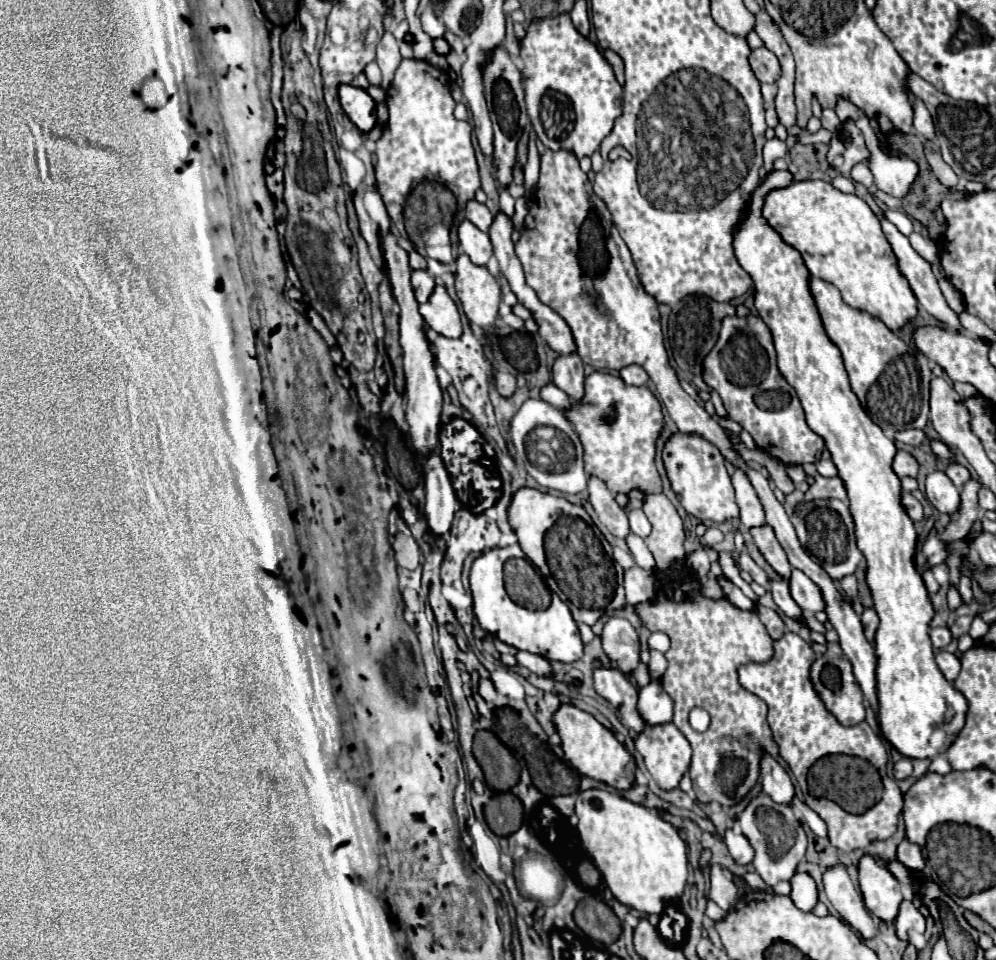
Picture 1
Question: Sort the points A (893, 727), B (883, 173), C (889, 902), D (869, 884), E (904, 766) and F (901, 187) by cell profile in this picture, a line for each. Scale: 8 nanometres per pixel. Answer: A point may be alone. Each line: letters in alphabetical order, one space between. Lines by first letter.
A
B F
C D
E

